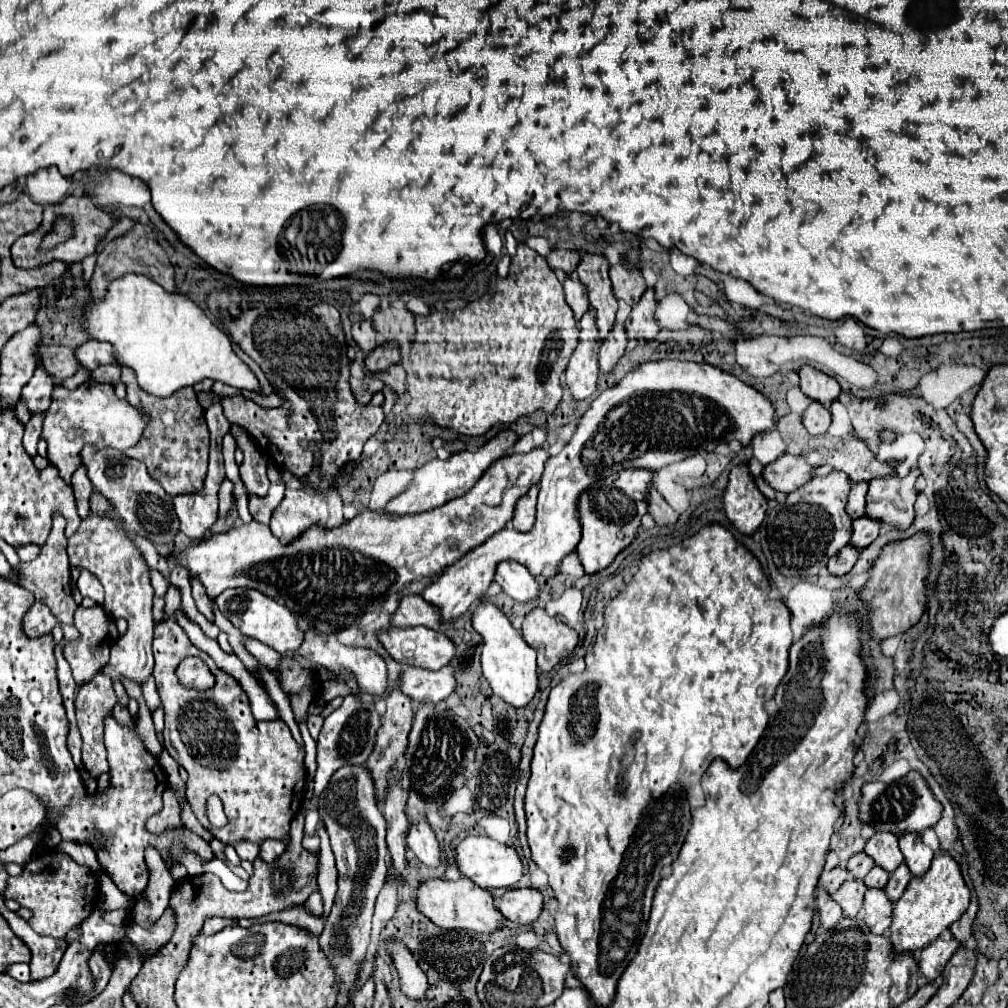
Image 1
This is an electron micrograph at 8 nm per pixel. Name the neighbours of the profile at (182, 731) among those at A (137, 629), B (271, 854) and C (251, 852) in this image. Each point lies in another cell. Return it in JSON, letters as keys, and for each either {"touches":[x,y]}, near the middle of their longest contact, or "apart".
{"A":{"touches":[152,650]},"B":{"touches":[274,840]},"C":{"touches":[248,841]}}

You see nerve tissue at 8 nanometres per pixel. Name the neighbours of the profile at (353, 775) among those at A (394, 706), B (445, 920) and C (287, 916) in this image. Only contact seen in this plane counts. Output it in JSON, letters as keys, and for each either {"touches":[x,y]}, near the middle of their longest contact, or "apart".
{"A":{"touches":[373,783]},"B":"apart","C":{"touches":[323,926]}}

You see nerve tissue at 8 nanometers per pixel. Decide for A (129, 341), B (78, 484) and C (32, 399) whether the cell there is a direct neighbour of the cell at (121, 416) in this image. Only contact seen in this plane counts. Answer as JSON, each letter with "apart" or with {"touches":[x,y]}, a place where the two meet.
{"A":"apart","B":{"touches":[73,472]},"C":{"touches":[51,398]}}

